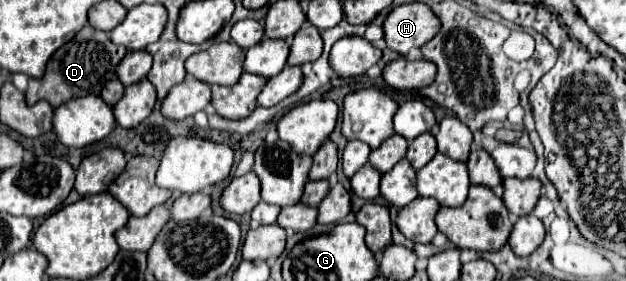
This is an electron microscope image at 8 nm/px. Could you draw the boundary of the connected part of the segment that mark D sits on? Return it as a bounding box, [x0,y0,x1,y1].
[26,25,126,109]

